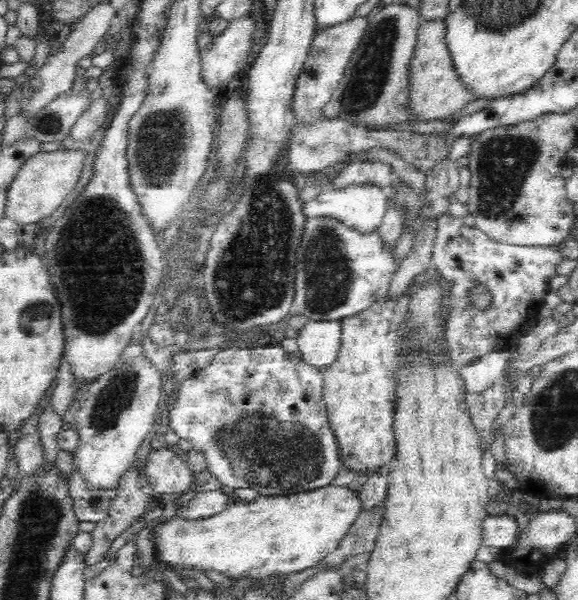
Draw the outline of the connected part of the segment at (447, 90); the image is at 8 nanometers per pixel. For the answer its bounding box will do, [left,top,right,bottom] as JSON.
[403,20,473,121]

